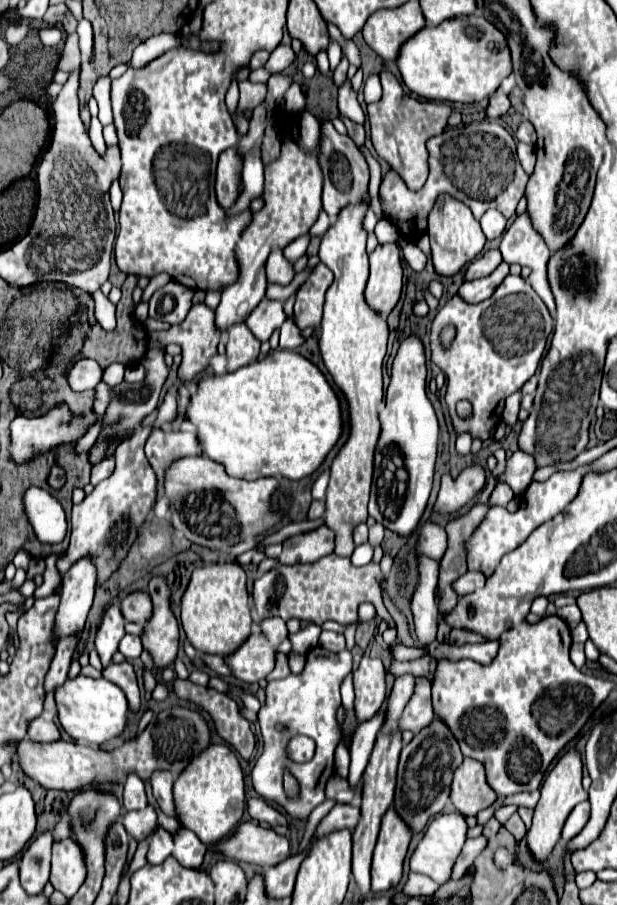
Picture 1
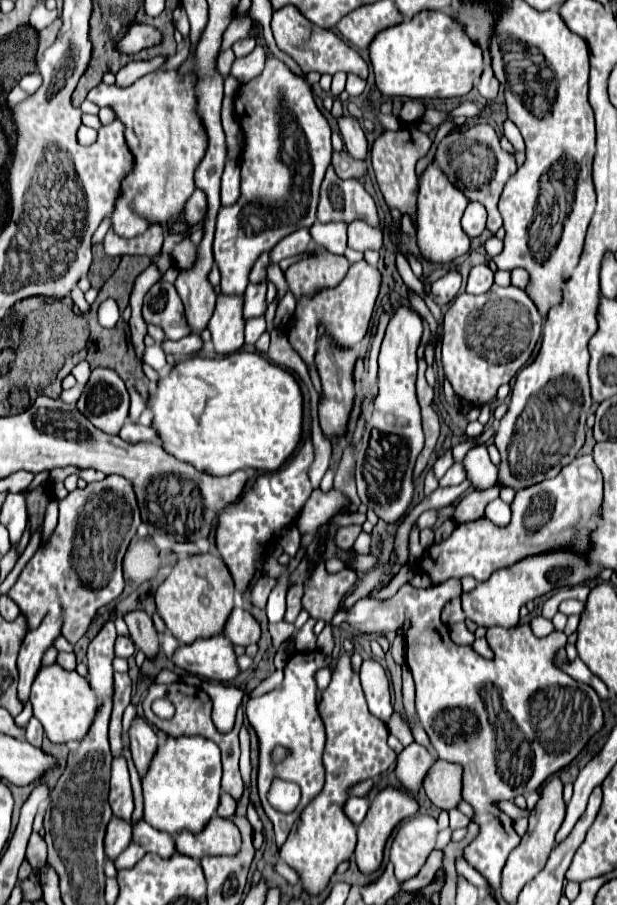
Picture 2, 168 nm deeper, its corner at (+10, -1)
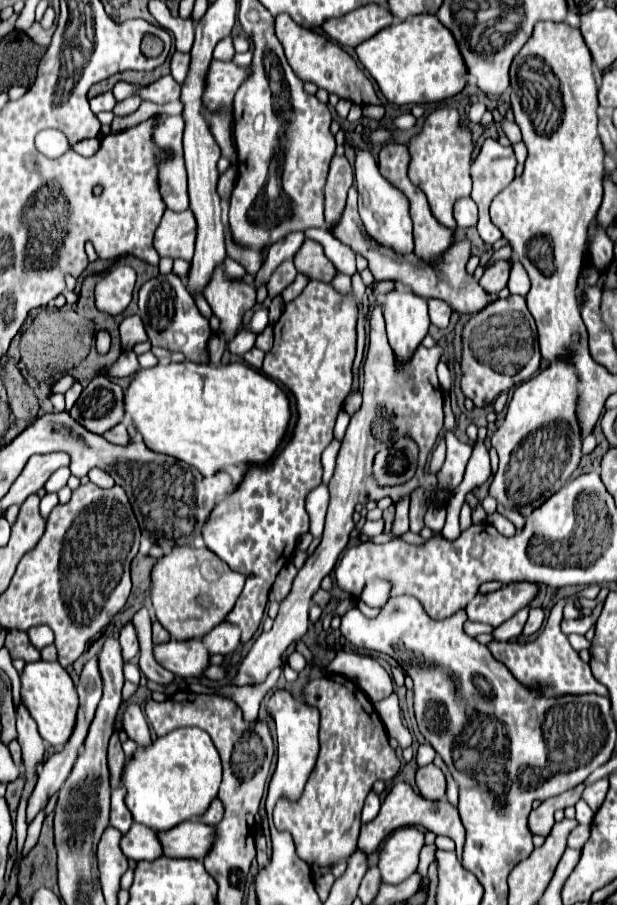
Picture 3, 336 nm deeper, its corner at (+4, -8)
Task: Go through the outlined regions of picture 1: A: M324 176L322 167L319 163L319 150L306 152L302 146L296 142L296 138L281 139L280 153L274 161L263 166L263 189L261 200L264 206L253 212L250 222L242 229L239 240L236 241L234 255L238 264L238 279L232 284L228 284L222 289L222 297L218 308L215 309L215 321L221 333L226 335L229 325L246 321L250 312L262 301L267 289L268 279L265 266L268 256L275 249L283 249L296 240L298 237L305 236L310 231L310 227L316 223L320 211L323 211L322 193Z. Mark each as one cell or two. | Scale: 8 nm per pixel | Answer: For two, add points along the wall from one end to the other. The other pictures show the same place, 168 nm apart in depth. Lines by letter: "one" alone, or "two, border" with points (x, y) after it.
A: one

